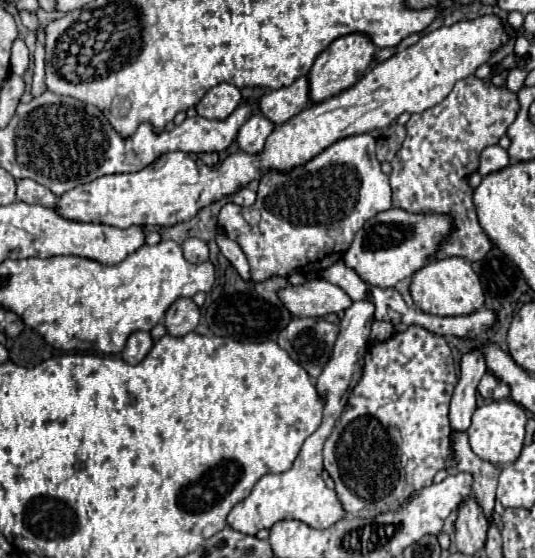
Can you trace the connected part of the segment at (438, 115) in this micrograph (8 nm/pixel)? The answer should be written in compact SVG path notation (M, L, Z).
M475 75L457 81L453 91L435 107L411 115L407 121L407 137L397 157L393 159L391 189L393 207L421 213L451 213L455 217L457 231L447 237L439 247L437 259L443 257L465 257L469 261L481 261L489 249L491 241L483 233L473 205L473 189L467 185L467 175L475 173L479 167L479 153L487 145L495 145L515 121L519 111L517 95L507 87L495 87L491 81L483 83Z

